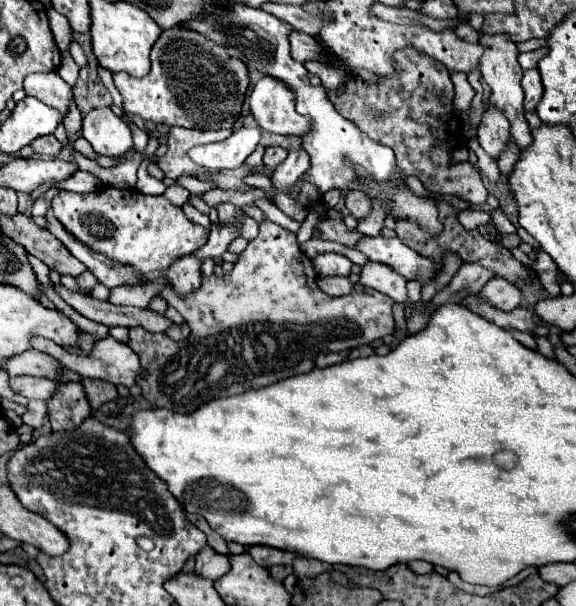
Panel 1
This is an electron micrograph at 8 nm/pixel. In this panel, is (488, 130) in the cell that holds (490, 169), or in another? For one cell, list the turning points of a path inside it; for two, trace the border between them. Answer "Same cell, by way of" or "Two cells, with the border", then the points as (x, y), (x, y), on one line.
Two cells, with the border (476, 137), (478, 139), (478, 142), (480, 143), (480, 146), (482, 146), (482, 148), (484, 148), (484, 150), (493, 159), (497, 160)

